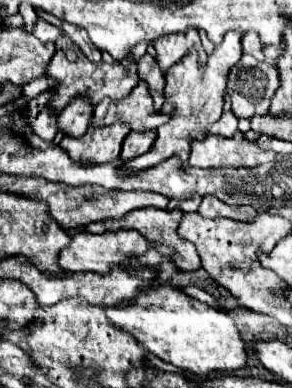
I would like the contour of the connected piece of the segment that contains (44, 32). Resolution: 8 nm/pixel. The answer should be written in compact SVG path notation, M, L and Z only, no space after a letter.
M38 20L34 25L32 34L36 36L42 42L55 42L62 31L55 26L52 26L50 22L44 22L44 20Z

